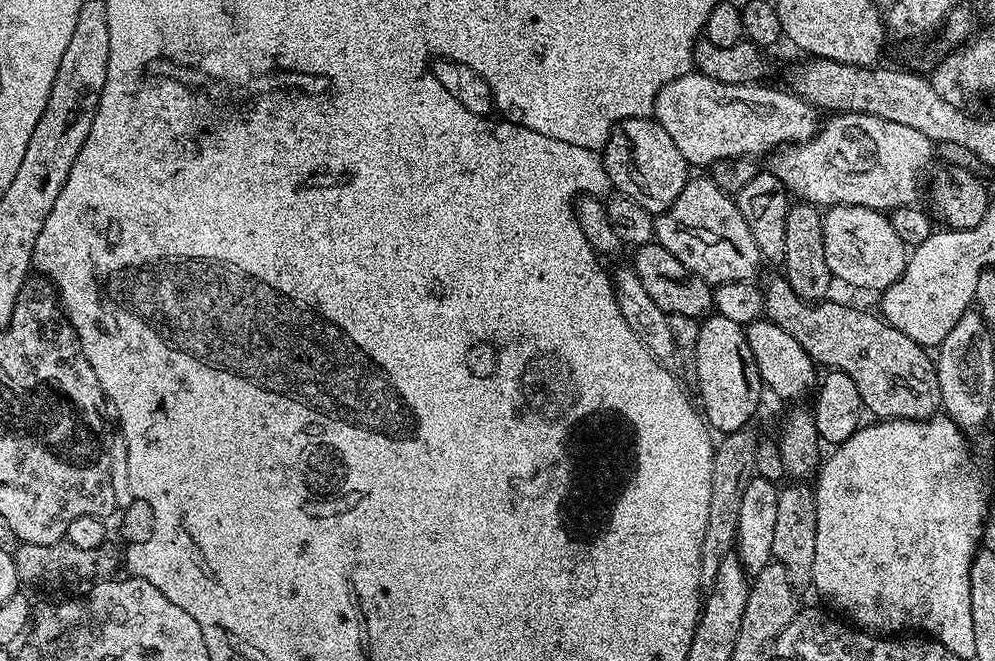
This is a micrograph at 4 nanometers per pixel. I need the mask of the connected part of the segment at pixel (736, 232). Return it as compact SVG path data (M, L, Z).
M693 175L678 198L655 217L655 243L666 246L682 266L696 272L713 286L726 282L751 281L756 267L762 264L758 242L746 226L735 199L712 181L711 175Z

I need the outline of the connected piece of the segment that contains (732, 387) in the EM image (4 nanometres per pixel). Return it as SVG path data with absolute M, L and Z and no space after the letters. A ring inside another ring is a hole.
M719 314L701 319L696 365L700 395L698 404L709 429L717 433L720 431L720 434L747 429L752 424L752 415L760 408L760 395L765 395L766 389L760 381L758 362L754 362L754 354L750 354L750 342L746 342L744 328Z

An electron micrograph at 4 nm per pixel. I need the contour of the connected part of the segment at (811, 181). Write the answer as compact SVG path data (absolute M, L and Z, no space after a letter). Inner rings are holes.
M841 112L829 115L825 120L828 121L825 124L823 121L809 140L787 145L767 157L767 171L773 172L797 201L817 206L862 206L883 213L893 208L906 208L919 201L916 199L920 196L924 175L932 164L932 156L934 160L933 140L910 126L886 122L886 118L870 114Z

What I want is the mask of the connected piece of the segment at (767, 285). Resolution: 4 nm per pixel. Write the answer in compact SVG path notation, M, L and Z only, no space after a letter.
M783 275L768 276L762 283L764 293L764 316L770 322L782 326L802 350L821 369L850 374L854 386L858 386L860 403L865 409L873 412L873 417L882 420L928 420L941 411L940 391L935 359L929 349L924 348L914 338L906 338L902 330L890 326L875 311L863 312L852 304L839 304L835 298L816 303L800 300Z

